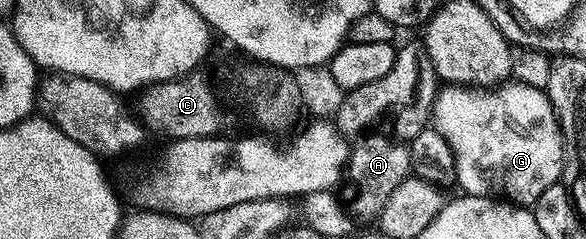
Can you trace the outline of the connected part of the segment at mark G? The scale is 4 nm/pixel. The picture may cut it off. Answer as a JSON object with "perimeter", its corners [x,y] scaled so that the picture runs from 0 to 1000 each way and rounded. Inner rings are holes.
{"perimeter":[[[869,343],[846,377],[805,377],[797,360],[756,360],[747,372],[739,439],[739,519],[747,536],[753,565],[763,582],[766,611],[776,649],[776,753],[785,770],[788,799],[799,820],[836,820],[840,828],[857,828],[860,841],[887,862],[906,862],[937,778],[956,766],[961,728],[961,582],[954,556],[954,515],[947,490],[947,464],[940,439],[940,418],[933,406],[932,381],[925,368],[896,360]]]}

